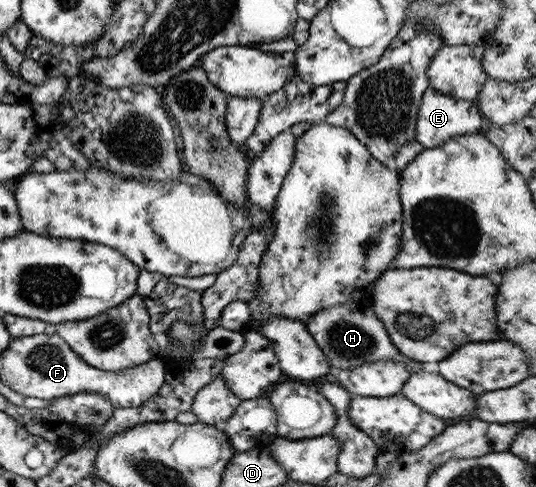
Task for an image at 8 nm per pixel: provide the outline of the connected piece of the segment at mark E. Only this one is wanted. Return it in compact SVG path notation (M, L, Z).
M428 88L420 99L417 117L415 118L415 142L424 149L439 147L452 136L464 136L475 133L482 126L482 116L477 108L476 100L456 99L452 96L439 94L438 91Z

